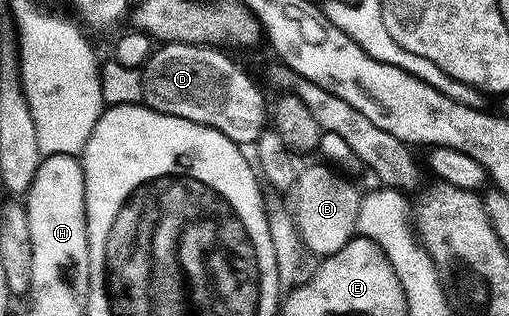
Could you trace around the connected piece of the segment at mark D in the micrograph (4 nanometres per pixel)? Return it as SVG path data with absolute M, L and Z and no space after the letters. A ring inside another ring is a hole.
M164 44L156 48L142 66L142 104L154 113L185 119L219 131L233 144L252 146L269 121L269 109L254 83L239 73L218 48L202 45Z

